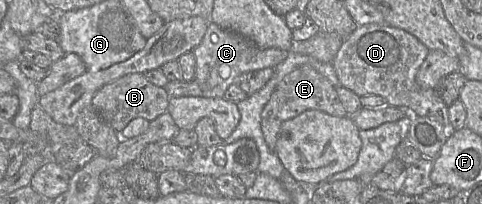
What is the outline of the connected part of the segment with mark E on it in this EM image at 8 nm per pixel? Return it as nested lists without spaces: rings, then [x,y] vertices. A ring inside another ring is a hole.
[[[309,65],[295,68],[276,86],[261,113],[261,129],[267,145],[275,150],[281,124],[307,110],[319,110],[336,117],[347,114],[336,91],[336,86],[326,76]]]

